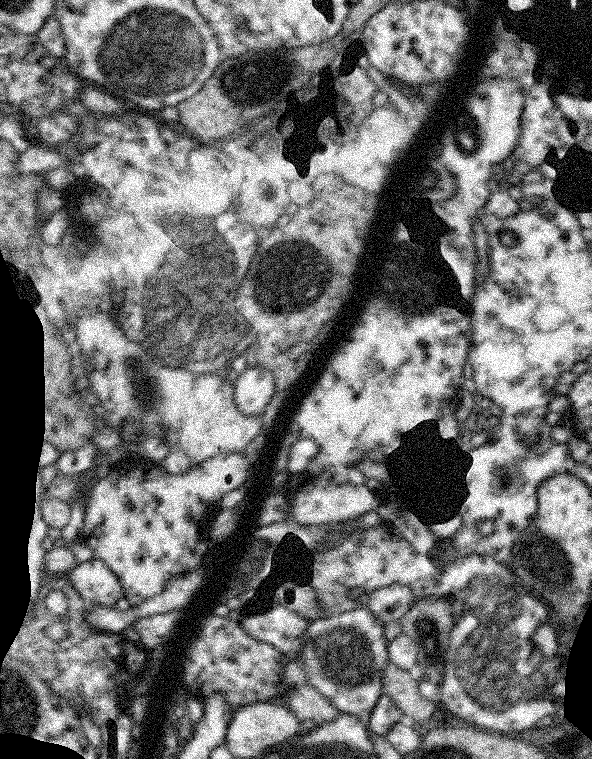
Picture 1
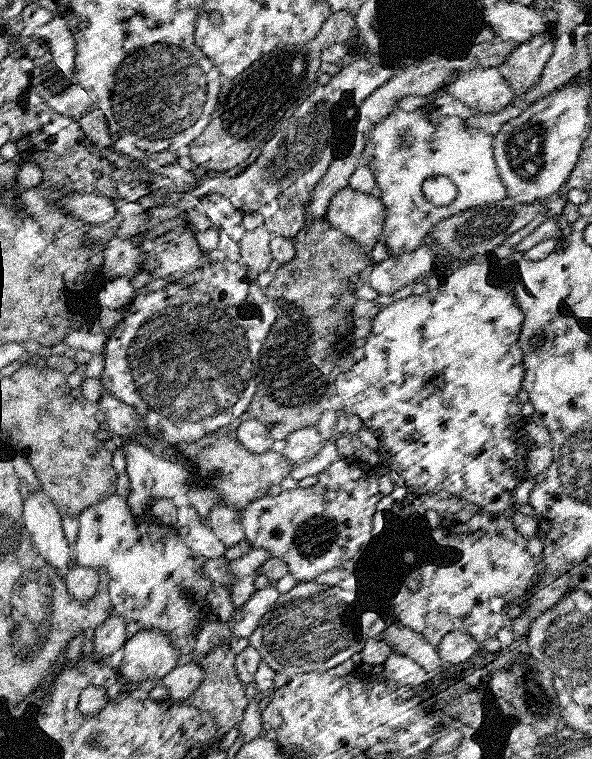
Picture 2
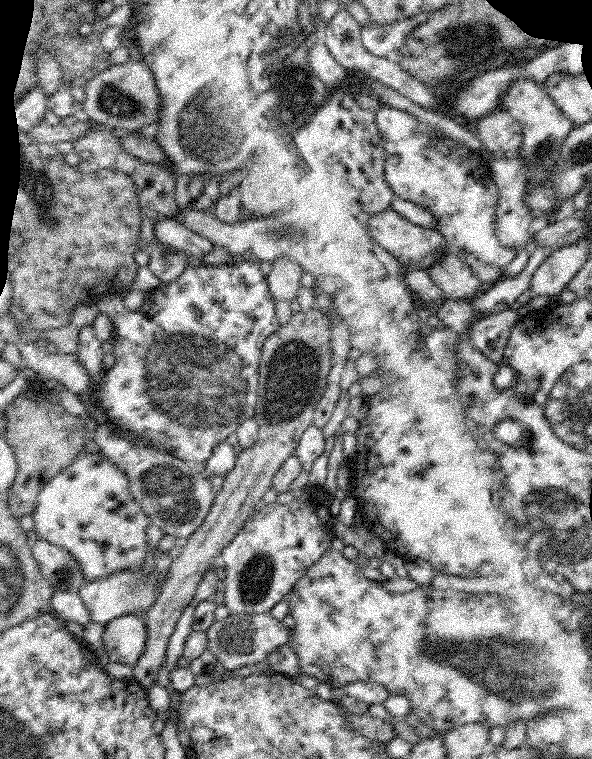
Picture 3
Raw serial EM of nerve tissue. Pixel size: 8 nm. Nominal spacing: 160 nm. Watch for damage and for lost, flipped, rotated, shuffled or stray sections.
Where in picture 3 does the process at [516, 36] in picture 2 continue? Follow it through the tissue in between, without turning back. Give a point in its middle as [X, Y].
[582, 99]

